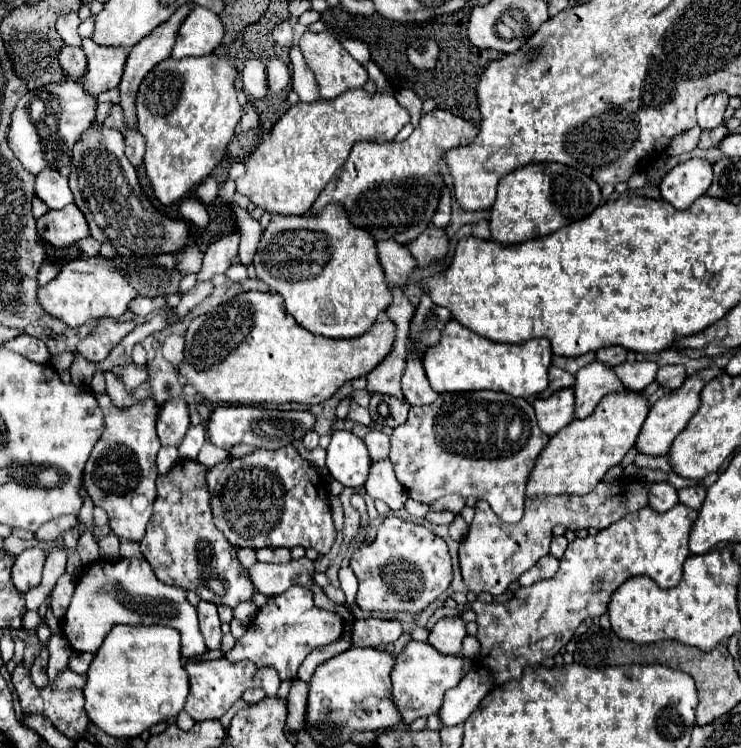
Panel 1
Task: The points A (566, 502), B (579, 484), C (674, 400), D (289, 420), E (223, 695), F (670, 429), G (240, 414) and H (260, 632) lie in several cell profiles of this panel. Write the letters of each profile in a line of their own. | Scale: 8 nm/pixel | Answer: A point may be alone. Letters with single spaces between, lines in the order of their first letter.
A
B
C F
D G
E
H

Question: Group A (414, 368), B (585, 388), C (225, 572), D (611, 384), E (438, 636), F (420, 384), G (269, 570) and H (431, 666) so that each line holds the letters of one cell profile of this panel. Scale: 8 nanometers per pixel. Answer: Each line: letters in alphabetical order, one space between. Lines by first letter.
A F
B D
C
E
G
H

